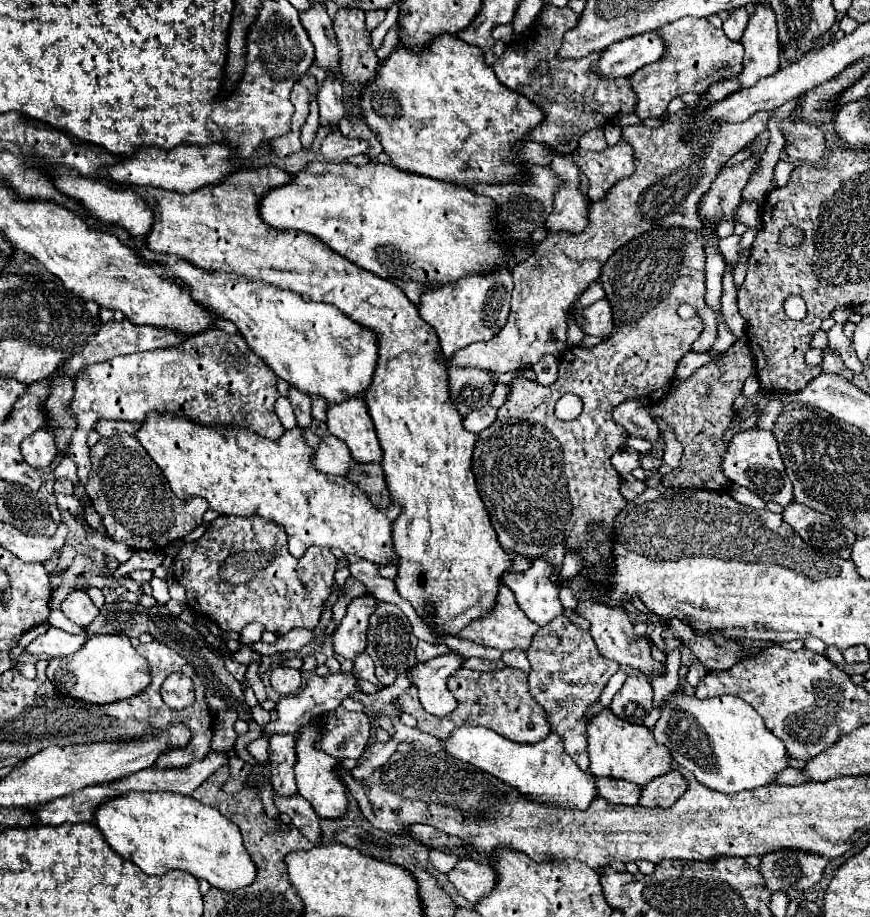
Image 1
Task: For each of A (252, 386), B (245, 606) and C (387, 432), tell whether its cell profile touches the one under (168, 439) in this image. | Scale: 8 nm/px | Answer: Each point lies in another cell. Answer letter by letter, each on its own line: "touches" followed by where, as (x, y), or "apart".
A: touches (212, 424)
B: touches (282, 529)
C: touches (392, 531)

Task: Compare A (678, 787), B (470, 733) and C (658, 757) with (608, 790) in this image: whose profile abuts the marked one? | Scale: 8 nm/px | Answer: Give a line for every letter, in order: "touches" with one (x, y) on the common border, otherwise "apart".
A: touches (640, 796)
B: touches (596, 787)
C: touches (620, 779)

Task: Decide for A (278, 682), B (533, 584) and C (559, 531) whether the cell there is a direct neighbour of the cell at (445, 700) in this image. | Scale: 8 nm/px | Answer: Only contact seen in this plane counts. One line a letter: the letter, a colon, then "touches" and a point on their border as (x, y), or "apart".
A: apart
B: apart
C: apart

